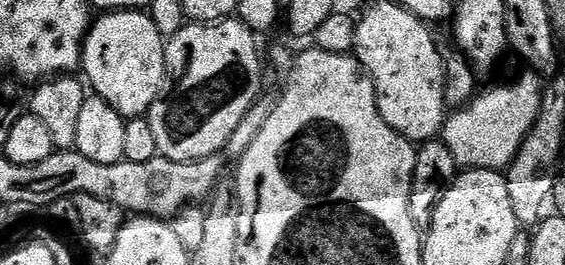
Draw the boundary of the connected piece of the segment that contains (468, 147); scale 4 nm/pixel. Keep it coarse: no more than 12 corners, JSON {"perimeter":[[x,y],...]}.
{"perimeter":[[543,81],[478,92],[446,116],[466,170],[508,170],[541,113]]}

